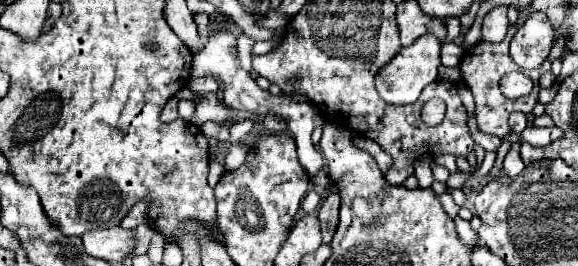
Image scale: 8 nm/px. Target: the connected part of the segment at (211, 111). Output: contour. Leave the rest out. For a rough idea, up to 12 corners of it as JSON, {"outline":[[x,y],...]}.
{"outline":[[188,88],[176,96],[194,98],[192,122],[206,120],[228,124],[234,112],[224,106],[218,94],[198,98]]}

